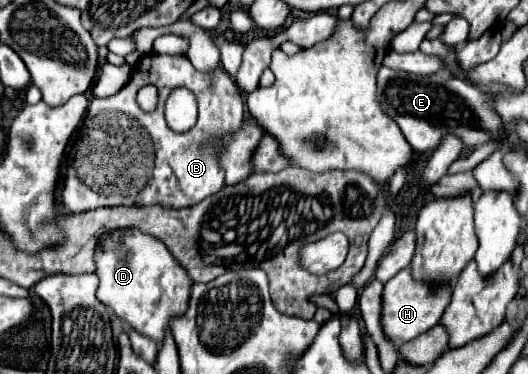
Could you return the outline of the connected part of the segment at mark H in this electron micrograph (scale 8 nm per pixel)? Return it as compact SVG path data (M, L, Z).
M407 269L399 271L393 279L387 281L383 289L383 303L381 303L381 327L383 335L389 341L411 341L413 337L429 331L439 323L439 317L443 315L443 309L447 307L447 301L451 297L451 289L447 293L431 293L431 289L423 289L423 285L415 285L411 281L411 273Z

